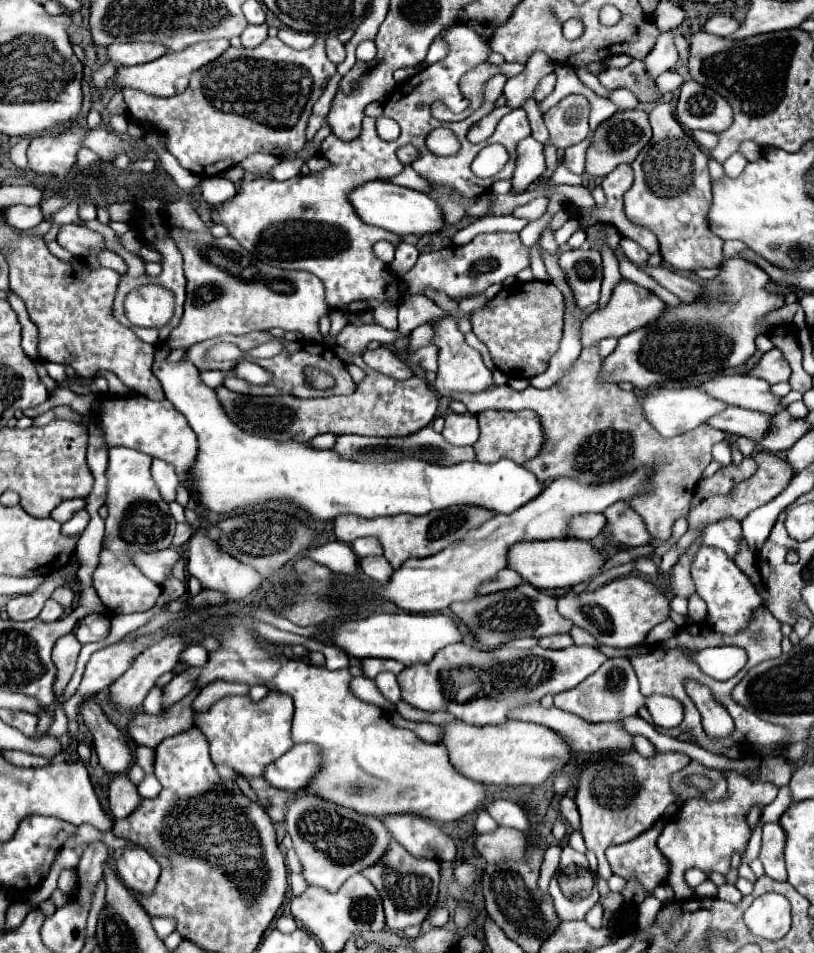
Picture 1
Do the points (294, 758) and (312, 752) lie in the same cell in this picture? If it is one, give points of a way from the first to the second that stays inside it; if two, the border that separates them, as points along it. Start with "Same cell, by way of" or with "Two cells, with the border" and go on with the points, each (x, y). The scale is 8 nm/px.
Same cell, by way of (297, 754)

